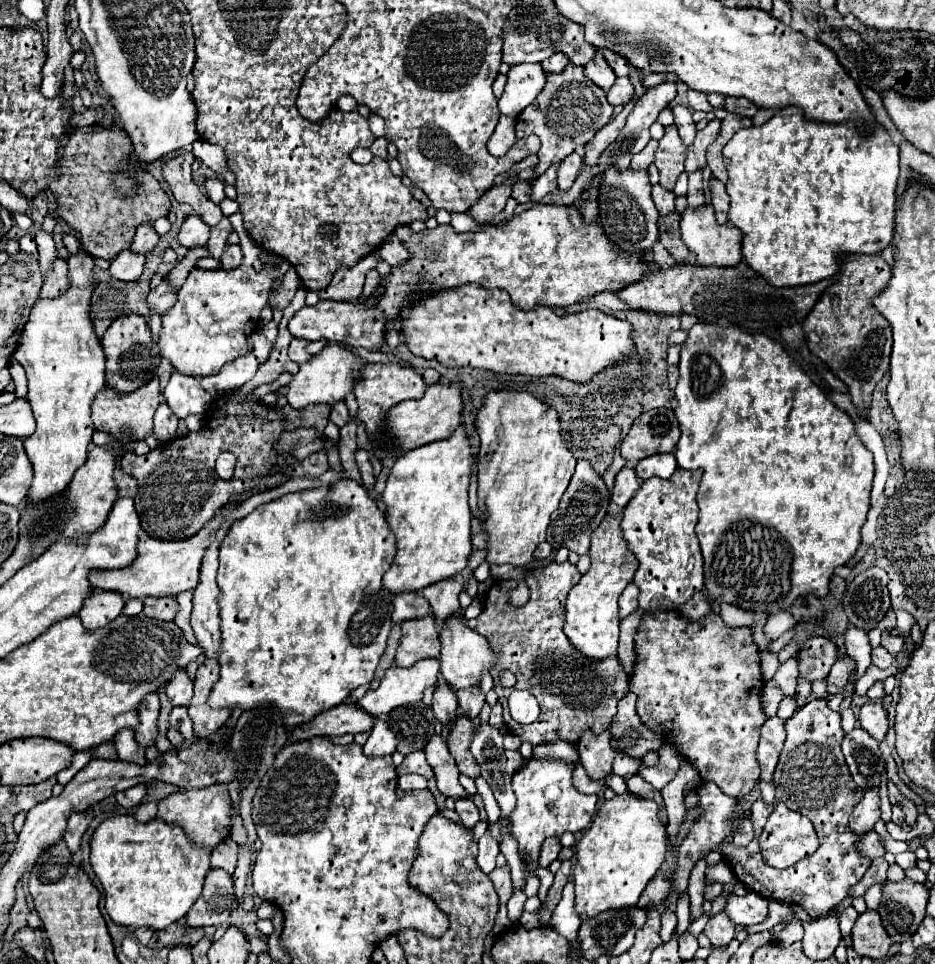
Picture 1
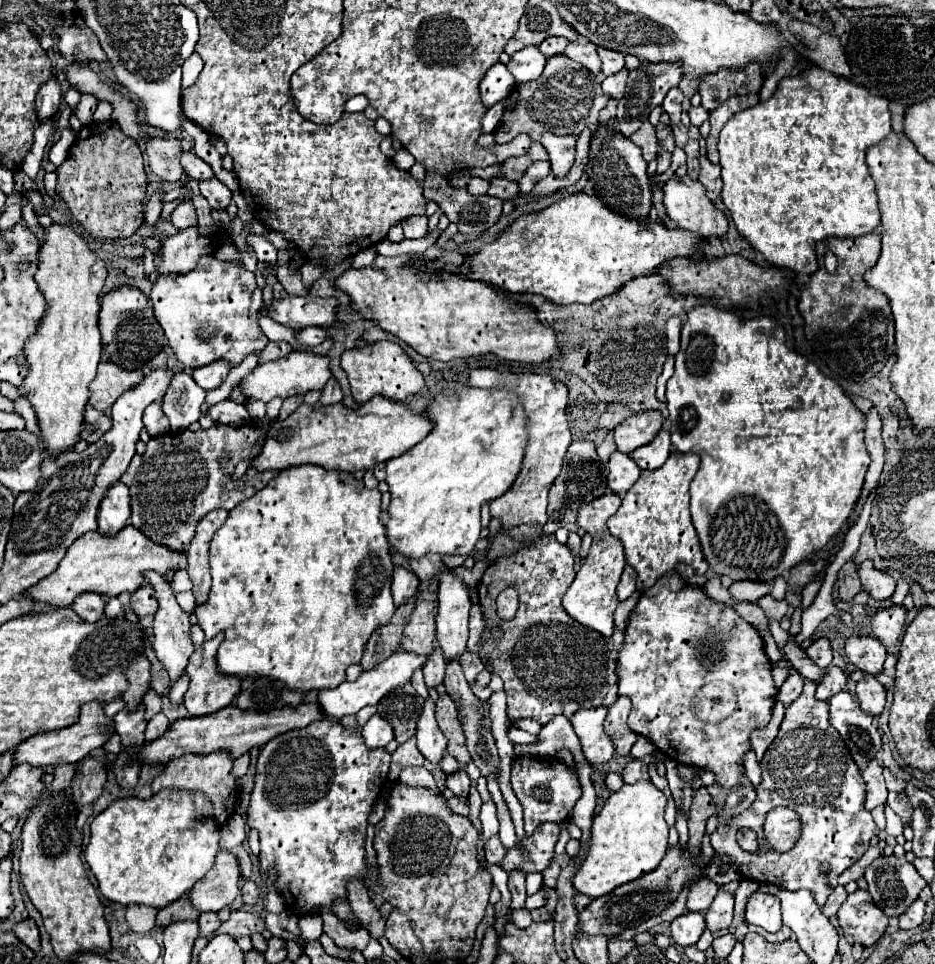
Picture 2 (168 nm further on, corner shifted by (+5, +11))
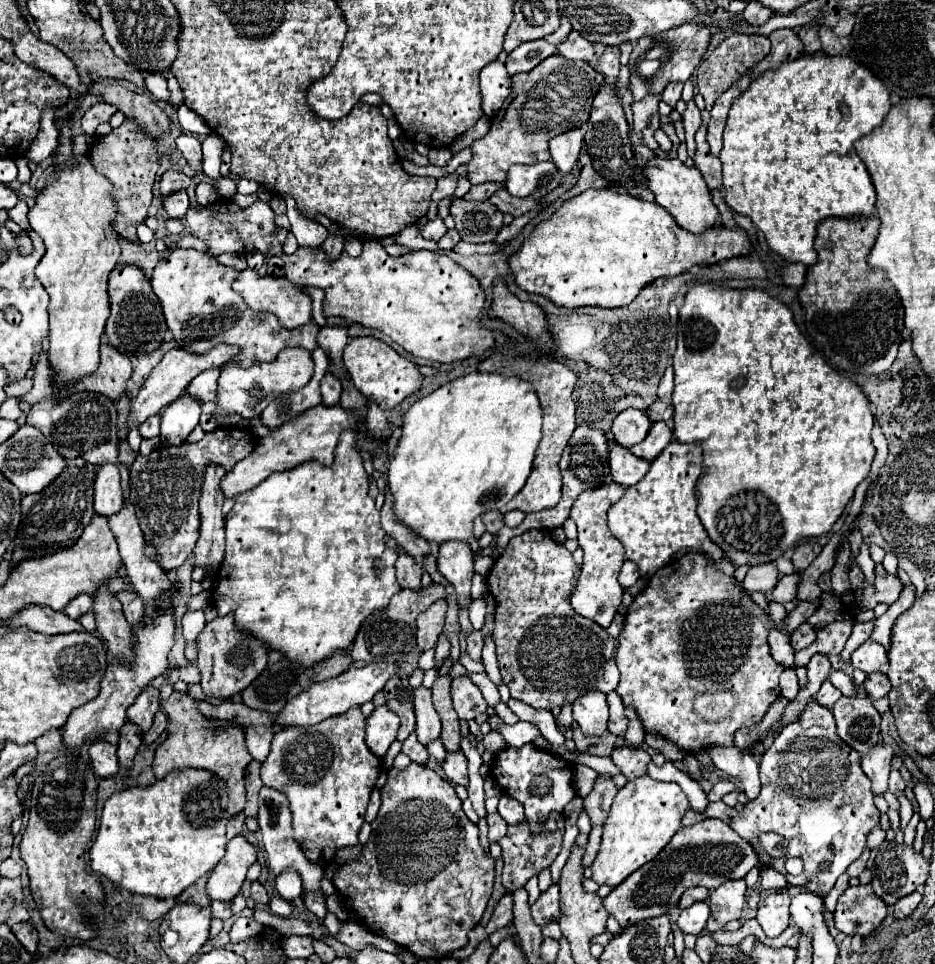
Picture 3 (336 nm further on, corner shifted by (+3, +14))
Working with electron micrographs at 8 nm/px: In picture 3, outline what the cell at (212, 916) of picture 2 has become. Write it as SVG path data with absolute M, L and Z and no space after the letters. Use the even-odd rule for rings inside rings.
M212 901L212 919L228 919L232 917L232 911L230 911L230 903L218 903L218 901Z

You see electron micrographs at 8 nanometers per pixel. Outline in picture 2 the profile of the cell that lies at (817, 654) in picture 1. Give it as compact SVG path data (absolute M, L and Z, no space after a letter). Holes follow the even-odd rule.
M826 638L814 640L812 646L806 650L806 654L820 668L828 668L830 662L832 662L832 648L830 648L830 644L828 644Z

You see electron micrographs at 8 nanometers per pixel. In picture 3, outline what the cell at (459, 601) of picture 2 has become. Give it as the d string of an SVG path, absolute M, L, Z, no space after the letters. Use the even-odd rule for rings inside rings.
M456 541L442 545L438 553L438 571L456 589L458 607L466 609L472 603L470 599L470 579L474 575L472 549L468 549L468 545L456 545Z

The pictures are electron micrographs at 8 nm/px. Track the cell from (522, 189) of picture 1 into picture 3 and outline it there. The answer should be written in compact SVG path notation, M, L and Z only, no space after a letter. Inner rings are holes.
M482 183L482 185L472 185L472 189L464 195L464 199L470 199L470 201L486 201L490 199L498 189L506 187L504 183Z

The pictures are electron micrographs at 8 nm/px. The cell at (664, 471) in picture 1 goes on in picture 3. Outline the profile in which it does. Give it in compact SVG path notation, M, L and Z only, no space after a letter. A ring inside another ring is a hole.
M658 421L658 423L652 423L646 439L642 443L634 445L630 451L636 457L642 457L646 461L654 461L670 443L672 443L672 429L664 421Z

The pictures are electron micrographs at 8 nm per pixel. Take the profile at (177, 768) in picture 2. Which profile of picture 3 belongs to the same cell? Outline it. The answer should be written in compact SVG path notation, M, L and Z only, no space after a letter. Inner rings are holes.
M174 691L164 703L160 703L160 709L168 715L168 739L156 749L156 757L152 763L152 771L156 779L166 777L168 773L176 769L208 769L210 773L218 775L226 789L228 789L228 813L236 815L244 809L246 803L246 791L244 791L244 769L252 761L246 743L244 743L244 731L242 729L226 729L224 733L214 735L212 727L214 721L206 719L194 705L194 699L188 693Z

